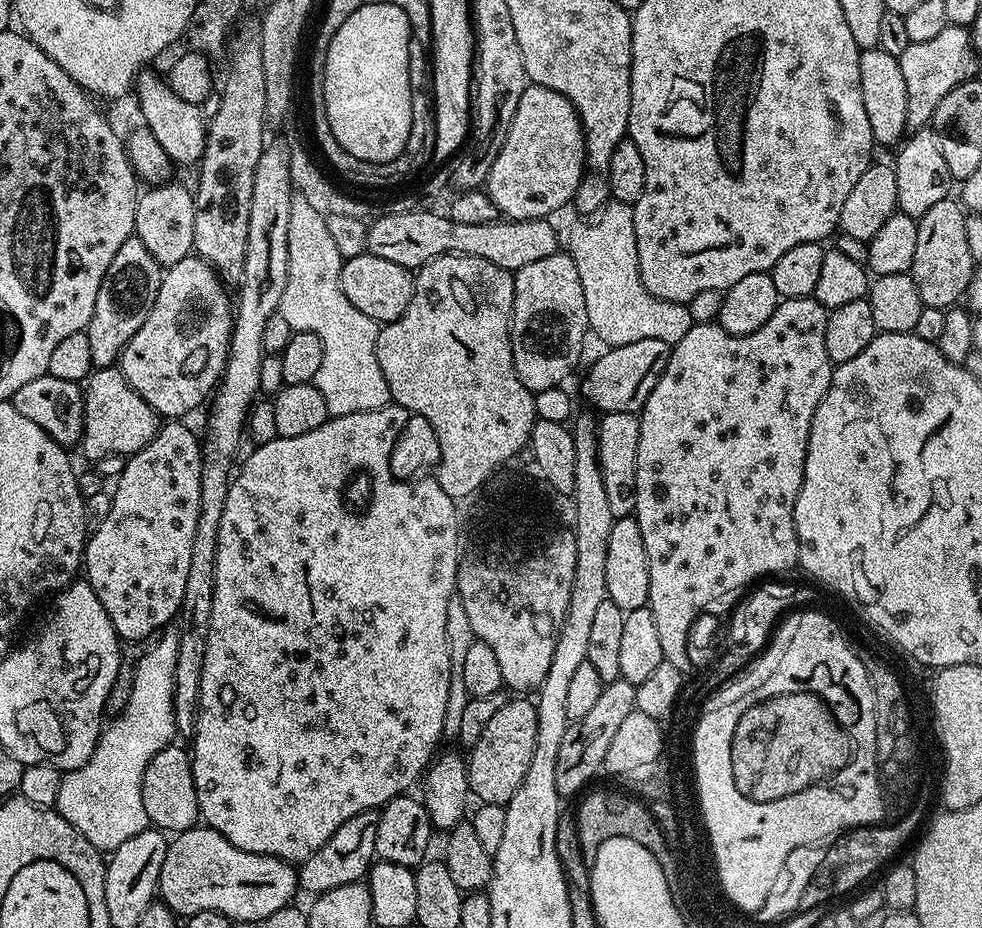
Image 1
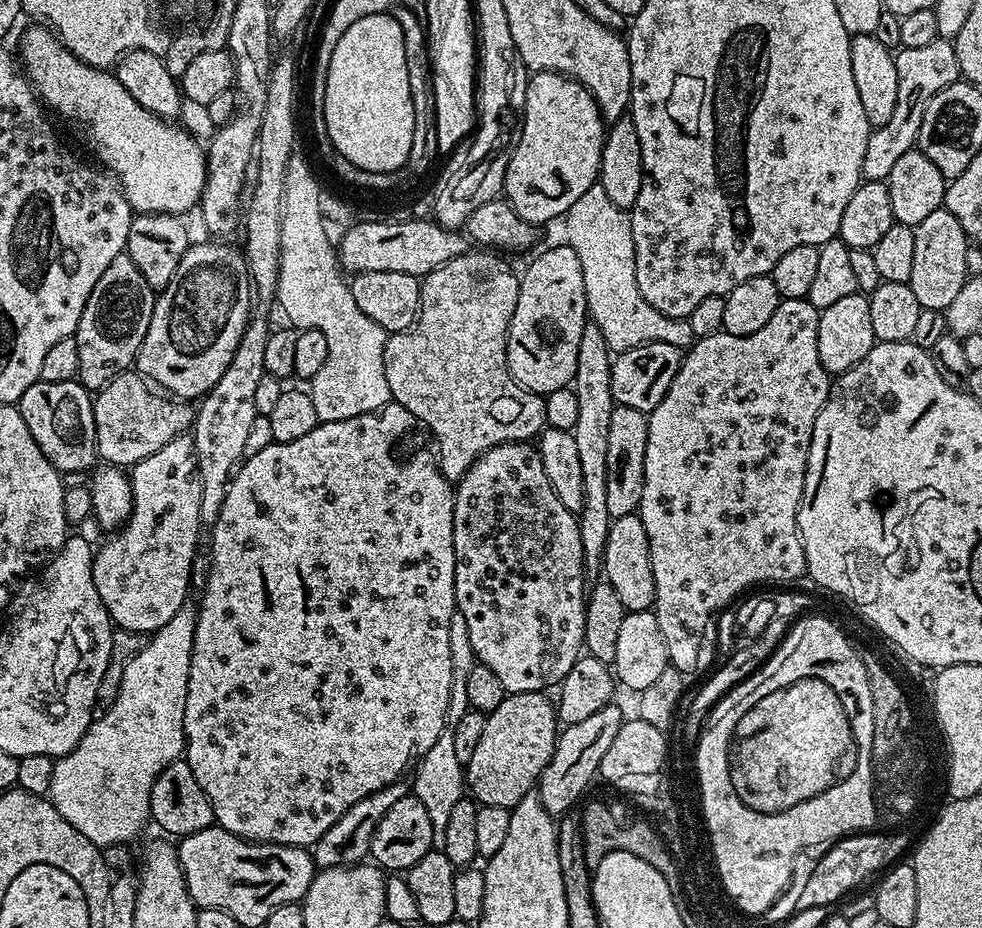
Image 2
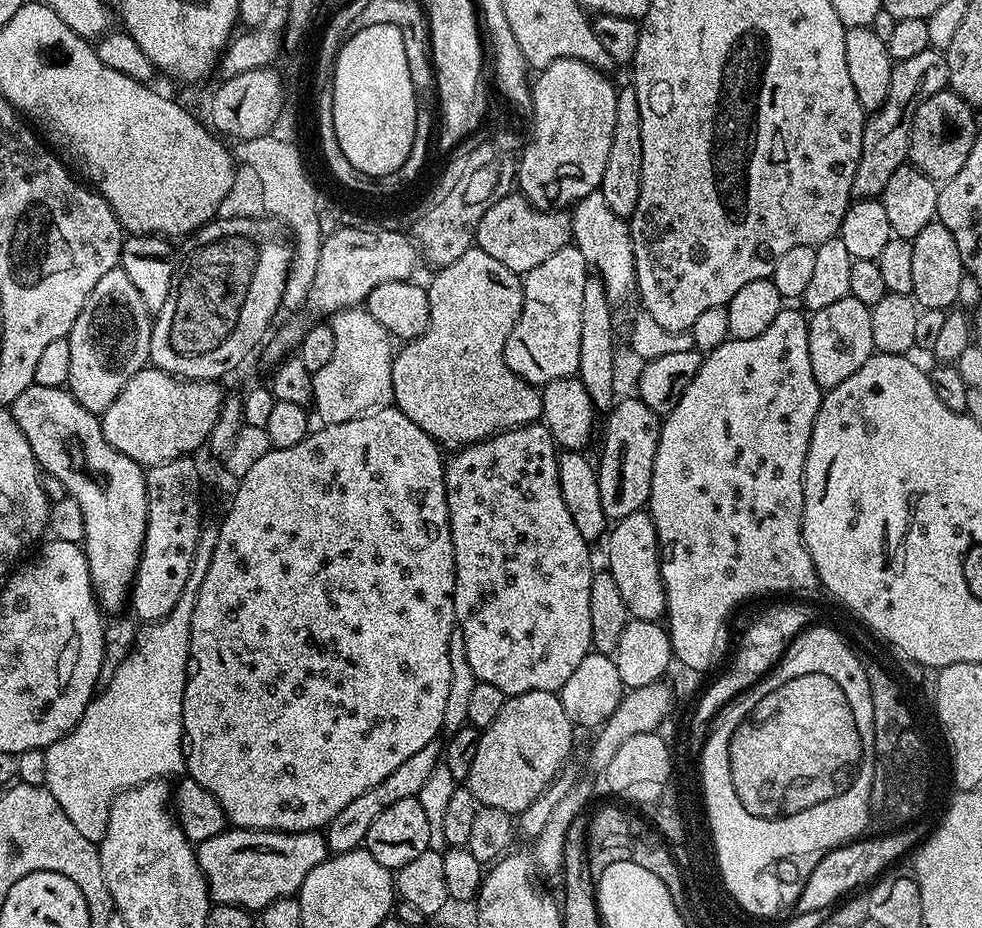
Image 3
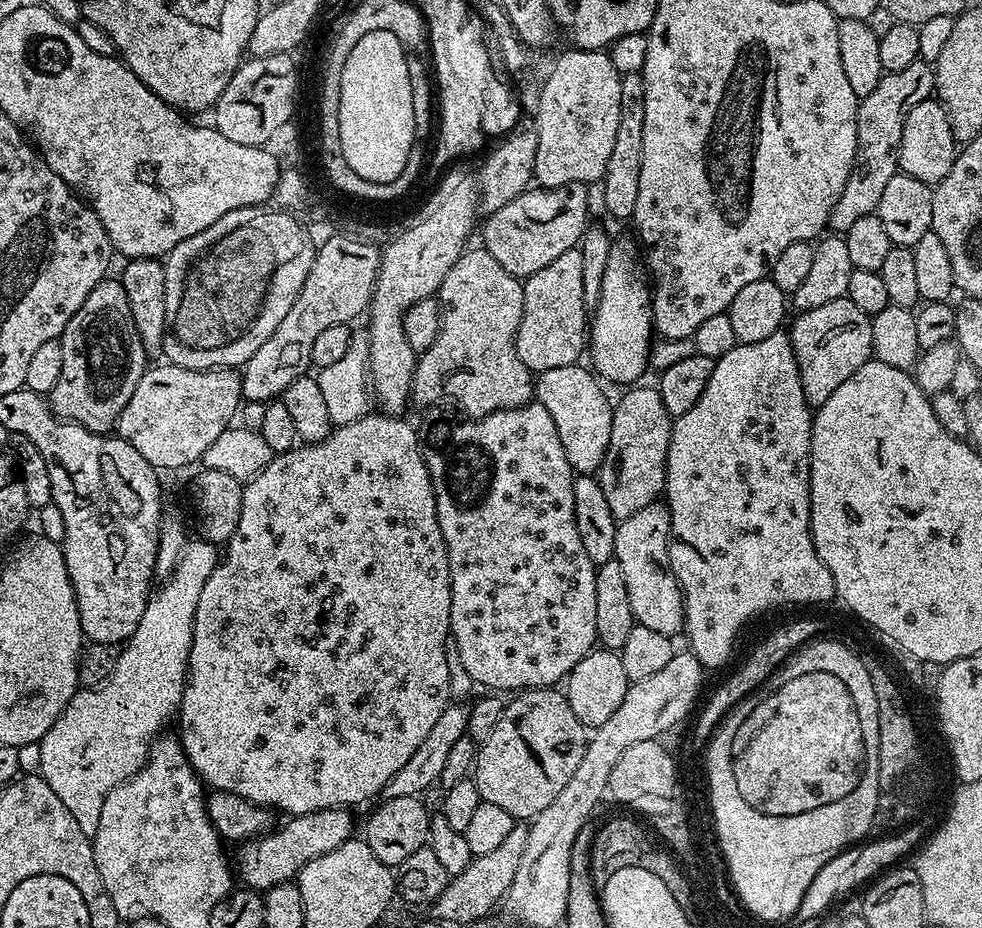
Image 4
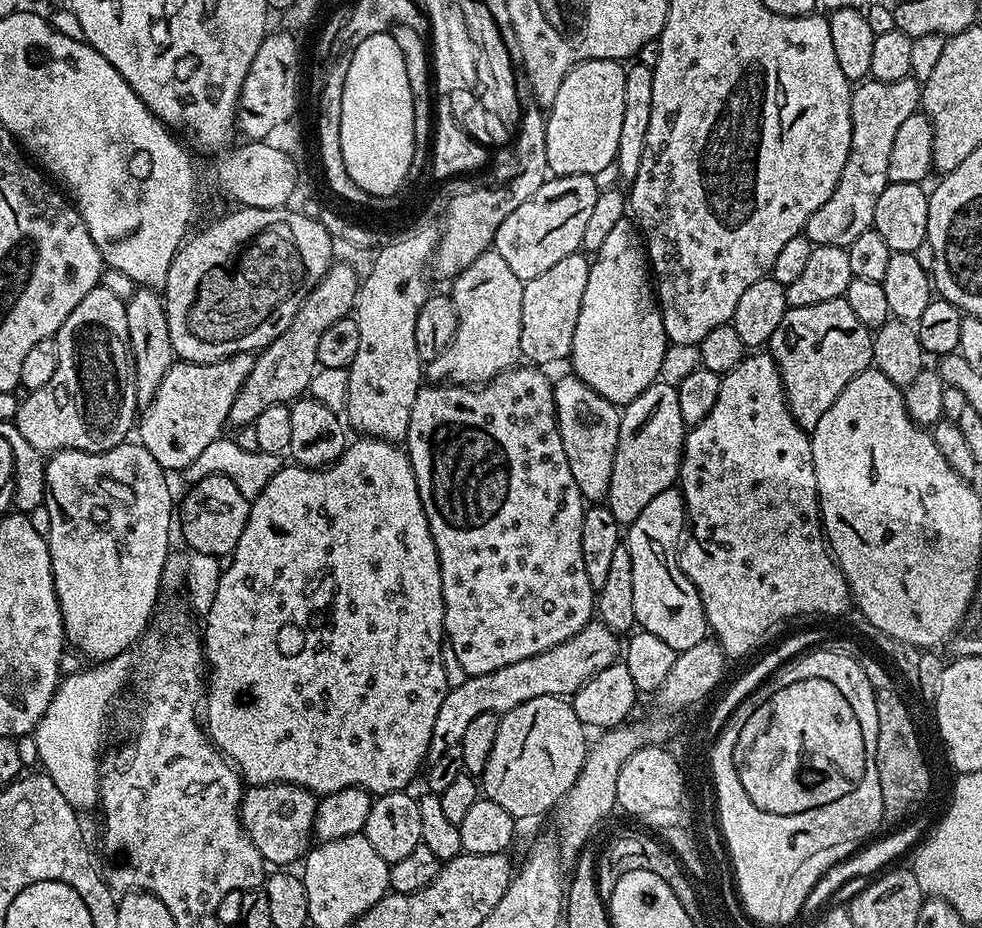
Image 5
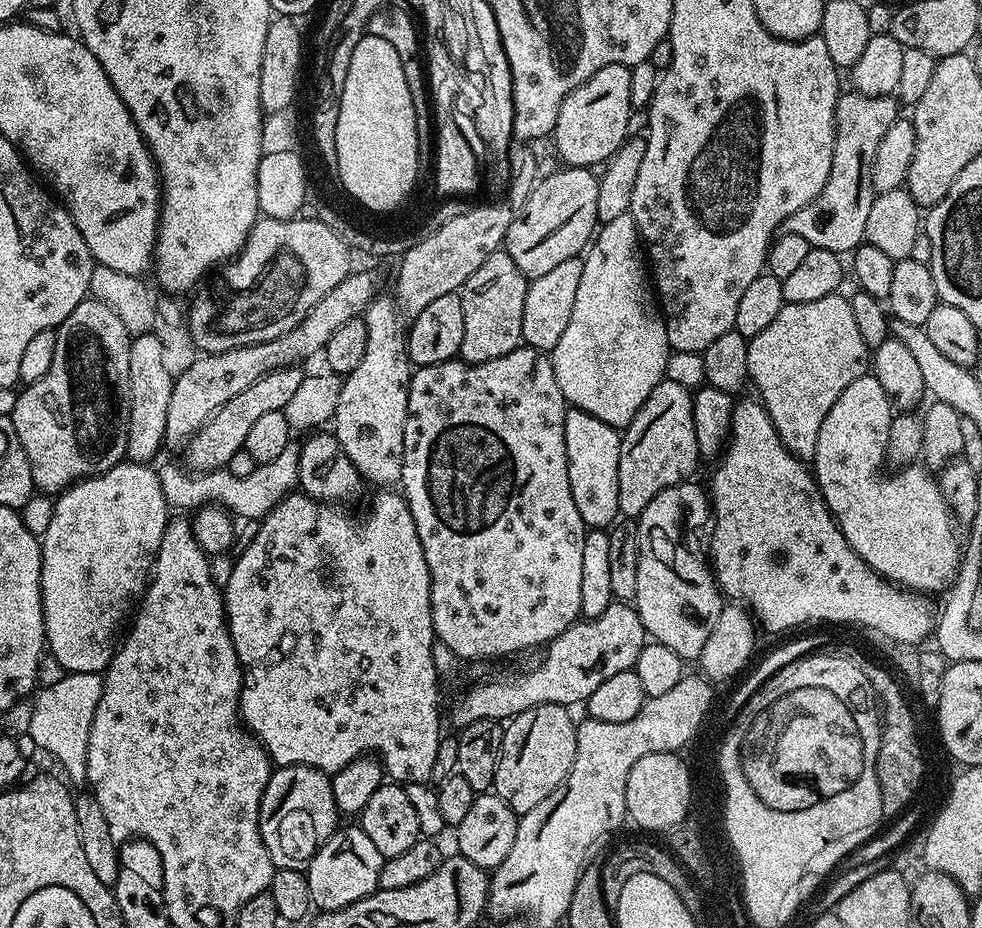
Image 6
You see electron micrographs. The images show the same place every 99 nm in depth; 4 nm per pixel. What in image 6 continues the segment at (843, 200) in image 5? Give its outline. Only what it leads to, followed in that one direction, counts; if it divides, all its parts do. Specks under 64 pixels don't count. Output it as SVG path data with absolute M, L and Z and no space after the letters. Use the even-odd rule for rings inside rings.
M855 90L841 91L836 103L836 145L830 178L826 178L826 186L822 186L818 198L786 218L783 231L800 232L812 247L828 248L837 254L843 253L843 248L851 250L865 243L866 218L874 195L874 156L878 154L878 144L886 130L890 130L898 119L896 108L898 100L895 95L867 96Z

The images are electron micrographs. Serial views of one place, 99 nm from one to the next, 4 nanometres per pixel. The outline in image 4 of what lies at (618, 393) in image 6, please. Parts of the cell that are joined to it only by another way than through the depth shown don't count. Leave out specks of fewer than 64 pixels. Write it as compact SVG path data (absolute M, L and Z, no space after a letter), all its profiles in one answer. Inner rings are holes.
M613 239L610 246L610 258L606 258L606 274L602 274L602 294L598 298L595 309L590 316L591 367L601 381L607 382L609 380L612 384L624 384L623 386L635 385L639 381L636 379L644 371L649 371L654 343L650 276L646 271L645 261L638 251L637 241L635 239L632 240Z

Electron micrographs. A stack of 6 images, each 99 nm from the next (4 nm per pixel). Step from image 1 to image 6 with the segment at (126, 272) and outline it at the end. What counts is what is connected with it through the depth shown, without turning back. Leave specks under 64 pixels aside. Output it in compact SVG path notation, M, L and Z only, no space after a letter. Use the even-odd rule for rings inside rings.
M86 298L61 322L55 334L50 370L17 395L11 414L18 442L22 442L22 450L26 450L30 462L32 480L44 494L59 494L77 480L110 470L125 459L128 441L130 335L118 314L103 302Z

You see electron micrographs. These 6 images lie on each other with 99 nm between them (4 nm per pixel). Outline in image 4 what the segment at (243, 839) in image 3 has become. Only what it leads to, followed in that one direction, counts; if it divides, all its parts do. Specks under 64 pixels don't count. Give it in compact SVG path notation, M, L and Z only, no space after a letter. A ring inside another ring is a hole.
M323 808L305 816L285 819L282 828L277 827L266 836L241 843L236 860L234 856L234 868L239 879L241 876L247 887L257 890L295 881L306 862L314 862L314 858L322 858L322 854L330 854L330 850L338 850L342 842L353 839L350 813L348 808Z

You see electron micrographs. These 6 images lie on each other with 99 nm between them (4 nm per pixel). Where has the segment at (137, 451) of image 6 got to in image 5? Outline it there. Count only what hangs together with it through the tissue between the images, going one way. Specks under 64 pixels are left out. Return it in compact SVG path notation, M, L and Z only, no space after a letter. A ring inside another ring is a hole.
M137 287L132 296L126 300L126 330L130 330L136 402L137 405L147 406L154 398L158 386L162 386L162 378L166 378L166 370L170 370L174 362L164 297L157 289Z

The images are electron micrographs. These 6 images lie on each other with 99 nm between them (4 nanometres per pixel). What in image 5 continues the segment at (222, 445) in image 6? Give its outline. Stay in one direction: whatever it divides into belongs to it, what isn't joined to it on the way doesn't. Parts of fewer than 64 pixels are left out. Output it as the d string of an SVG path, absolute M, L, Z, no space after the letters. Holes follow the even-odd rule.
M333 263L314 290L308 292L294 322L290 322L290 326L286 326L274 342L259 349L256 368L246 374L246 382L242 382L242 390L238 390L234 406L230 406L228 424L231 427L247 429L269 406L291 405L293 400L301 399L308 392L310 382L318 371L318 338L322 338L322 330L326 330L326 326L338 322L338 318L349 315L355 309L357 287L355 270L348 264Z

